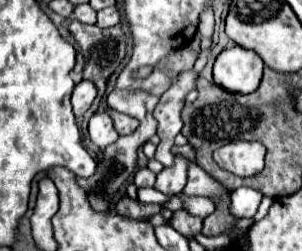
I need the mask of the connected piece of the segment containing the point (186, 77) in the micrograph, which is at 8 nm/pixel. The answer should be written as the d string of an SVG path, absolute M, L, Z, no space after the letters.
M185 71L177 75L177 81L169 91L165 91L153 111L153 117L157 119L157 135L160 143L155 151L155 159L163 167L171 167L175 163L175 155L171 153L174 146L175 135L181 131L181 109L185 105L185 95L195 87L197 75L193 71Z

